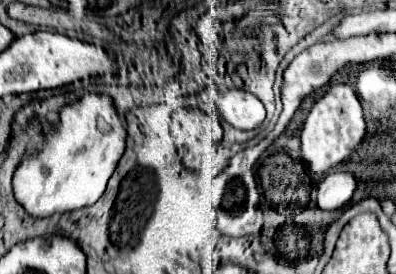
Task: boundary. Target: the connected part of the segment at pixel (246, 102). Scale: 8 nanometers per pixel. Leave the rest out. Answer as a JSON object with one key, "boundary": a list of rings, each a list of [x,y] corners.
{"boundary":[[[245,89],[219,91],[215,105],[219,115],[237,129],[255,129],[265,119],[263,103]]]}

